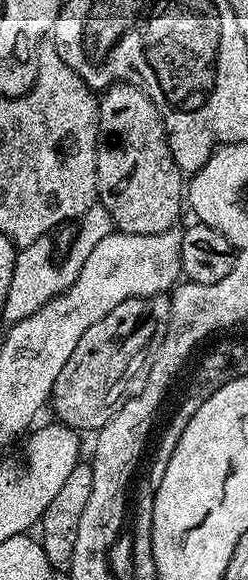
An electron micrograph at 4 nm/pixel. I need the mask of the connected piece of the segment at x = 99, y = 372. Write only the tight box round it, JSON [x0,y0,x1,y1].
[50,296,172,431]

